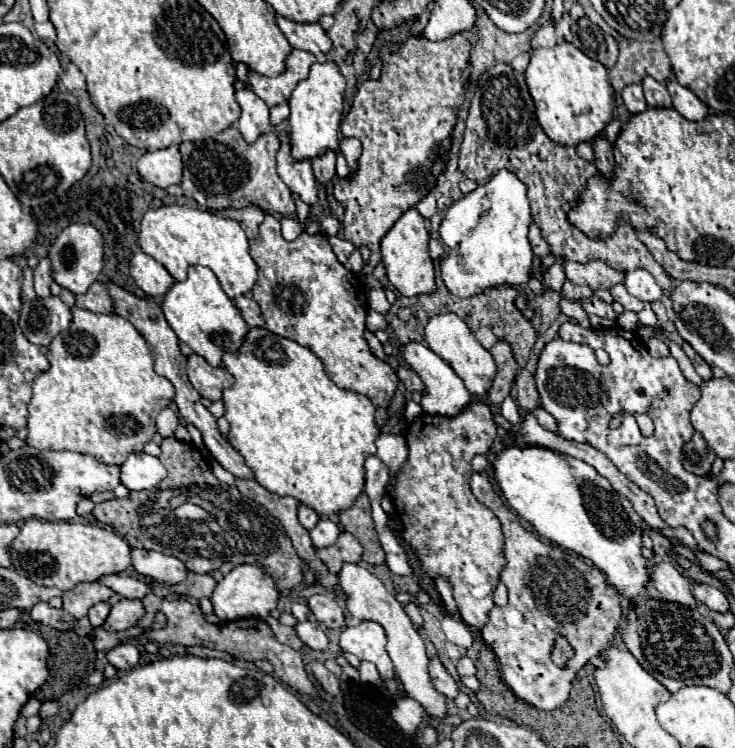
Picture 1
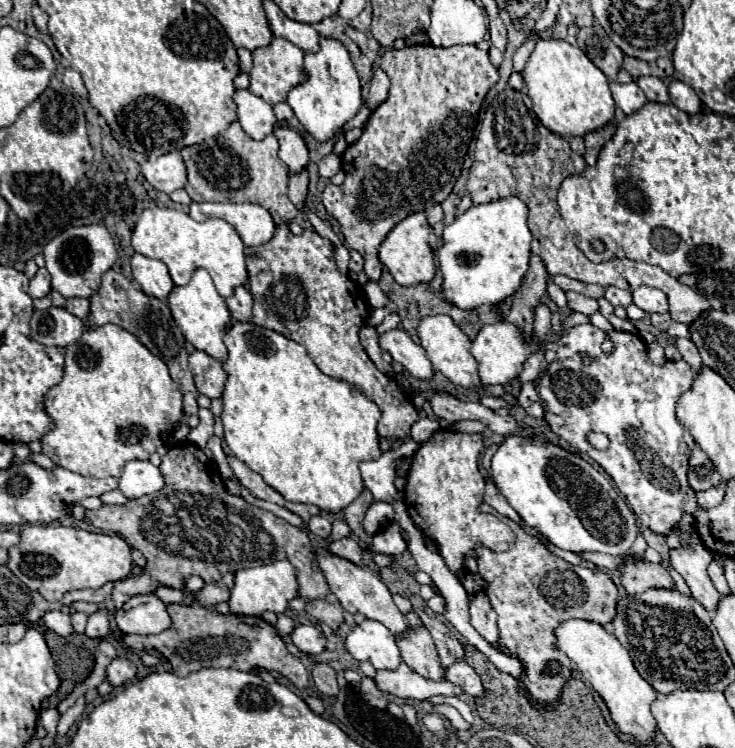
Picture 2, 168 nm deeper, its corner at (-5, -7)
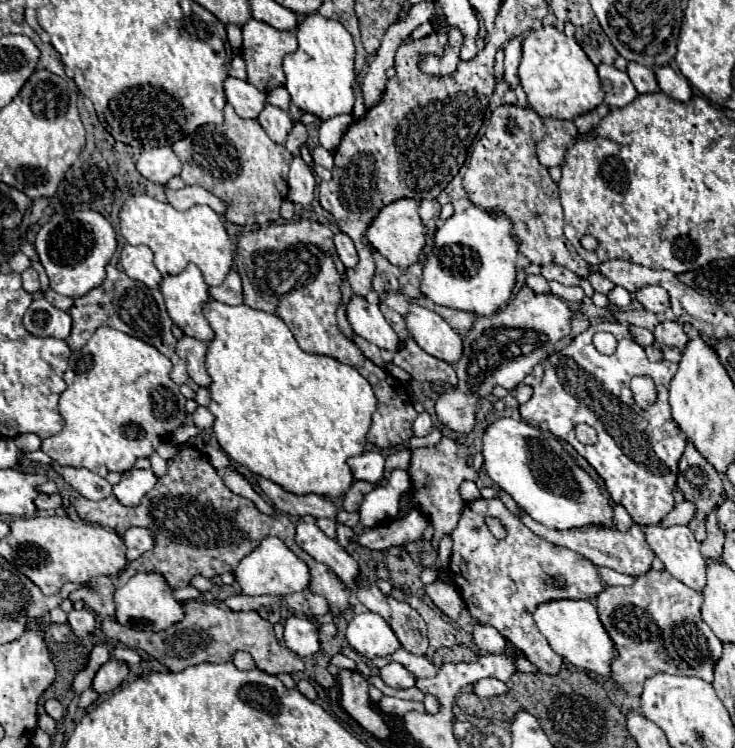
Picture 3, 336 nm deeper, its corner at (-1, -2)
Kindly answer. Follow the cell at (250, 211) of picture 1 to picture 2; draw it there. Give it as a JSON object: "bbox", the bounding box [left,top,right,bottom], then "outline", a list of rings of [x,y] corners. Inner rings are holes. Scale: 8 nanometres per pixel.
{"bbox":[190,202,274,246],"outline":[[[192,202],[190,218],[208,220],[222,218],[234,226],[242,242],[248,246],[260,246],[274,236],[274,220],[268,210],[258,204],[220,204],[220,202]]]}

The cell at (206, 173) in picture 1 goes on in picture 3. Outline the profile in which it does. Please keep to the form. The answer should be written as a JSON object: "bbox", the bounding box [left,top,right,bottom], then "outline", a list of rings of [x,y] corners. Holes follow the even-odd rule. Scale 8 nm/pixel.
{"bbox":[172,109,292,225],"outline":[[[232,109],[226,115],[222,125],[204,125],[172,145],[182,161],[180,177],[186,185],[200,185],[212,195],[226,199],[230,203],[230,223],[270,225],[270,221],[280,219],[280,205],[288,195],[286,177],[292,155],[284,145],[272,143],[258,121],[240,119]]]}

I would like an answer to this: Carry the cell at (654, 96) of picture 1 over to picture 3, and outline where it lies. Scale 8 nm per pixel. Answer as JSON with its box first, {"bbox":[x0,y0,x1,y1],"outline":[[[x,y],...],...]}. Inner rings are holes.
{"bbox":[626,63,658,93],"outline":[[[628,63],[626,73],[632,79],[638,93],[656,93],[658,91],[658,81],[656,81],[656,75],[650,67],[644,67],[640,63]]]}

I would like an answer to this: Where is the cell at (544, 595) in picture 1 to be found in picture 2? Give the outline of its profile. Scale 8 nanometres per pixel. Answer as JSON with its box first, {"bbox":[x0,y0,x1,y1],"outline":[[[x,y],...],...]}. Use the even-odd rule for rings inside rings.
{"bbox":[474,504,618,706],"outline":[[[480,504],[480,512],[496,514],[516,534],[516,546],[512,550],[474,550],[478,574],[486,582],[484,594],[488,596],[494,612],[498,614],[500,644],[524,664],[526,674],[522,674],[520,680],[530,698],[540,706],[556,704],[562,686],[570,678],[570,660],[554,646],[556,624],[570,618],[592,620],[602,626],[610,624],[616,616],[618,588],[606,572],[572,566],[566,560],[558,558],[542,542],[528,536],[520,528],[520,524],[494,512],[494,508],[490,508],[488,504]]]}

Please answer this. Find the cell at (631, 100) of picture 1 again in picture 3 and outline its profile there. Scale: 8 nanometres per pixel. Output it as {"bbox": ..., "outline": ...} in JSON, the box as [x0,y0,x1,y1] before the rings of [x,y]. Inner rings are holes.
{"bbox":[598,65,638,107],"outline":[[[598,65],[598,75],[602,81],[602,89],[606,93],[606,103],[612,107],[626,107],[638,97],[638,91],[634,89],[628,73],[618,71],[616,67]]]}

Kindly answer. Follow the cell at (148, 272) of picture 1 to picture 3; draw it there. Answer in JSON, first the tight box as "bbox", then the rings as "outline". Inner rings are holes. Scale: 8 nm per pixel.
{"bbox":[120,245,162,287],"outline":[[[124,245],[120,263],[130,279],[140,281],[146,287],[158,287],[162,283],[162,275],[154,265],[154,253],[146,245]]]}

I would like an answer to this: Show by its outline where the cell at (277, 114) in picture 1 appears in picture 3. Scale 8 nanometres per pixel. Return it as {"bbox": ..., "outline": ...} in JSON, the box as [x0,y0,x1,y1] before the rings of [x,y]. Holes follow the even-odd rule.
{"bbox":[266,87,290,111],"outline":[[[278,87],[276,91],[268,91],[266,93],[266,101],[282,111],[288,111],[288,105],[290,105],[290,95],[286,91],[286,87]]]}

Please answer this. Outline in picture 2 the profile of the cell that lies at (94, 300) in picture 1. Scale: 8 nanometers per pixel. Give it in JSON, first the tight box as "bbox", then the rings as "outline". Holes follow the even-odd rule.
{"bbox":[64,298,90,320],"outline":[[[68,298],[64,308],[68,312],[72,312],[74,316],[78,316],[80,320],[86,320],[88,318],[88,312],[90,312],[90,302],[86,298]]]}

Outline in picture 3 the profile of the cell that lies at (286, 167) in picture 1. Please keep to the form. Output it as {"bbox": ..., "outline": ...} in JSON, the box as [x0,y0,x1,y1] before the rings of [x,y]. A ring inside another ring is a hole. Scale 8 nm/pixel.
{"bbox":[258,103,294,145],"outline":[[[266,103],[264,111],[258,117],[258,123],[264,127],[268,137],[278,145],[286,143],[286,137],[292,131],[292,125],[294,125],[286,111],[280,111],[278,107],[272,107],[268,103]]]}

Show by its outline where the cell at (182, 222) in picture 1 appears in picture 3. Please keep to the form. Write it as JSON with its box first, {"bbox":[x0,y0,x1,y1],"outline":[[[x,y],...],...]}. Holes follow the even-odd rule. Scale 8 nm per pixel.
{"bbox":[120,195,234,287],"outline":[[[132,195],[120,211],[120,233],[130,245],[148,245],[154,251],[154,263],[162,275],[178,275],[188,263],[194,263],[204,273],[204,281],[216,287],[222,285],[234,263],[232,239],[222,219],[206,205],[196,205],[182,213],[154,197]]]}

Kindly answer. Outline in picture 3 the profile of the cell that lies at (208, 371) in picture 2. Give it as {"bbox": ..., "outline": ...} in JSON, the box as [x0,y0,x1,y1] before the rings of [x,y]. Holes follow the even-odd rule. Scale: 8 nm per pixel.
{"bbox":[176,337,212,387],"outline":[[[184,337],[176,343],[176,353],[180,357],[186,357],[190,379],[196,381],[200,387],[210,387],[210,383],[212,383],[212,379],[204,367],[206,351],[208,351],[208,345],[204,341],[194,339],[194,337]]]}

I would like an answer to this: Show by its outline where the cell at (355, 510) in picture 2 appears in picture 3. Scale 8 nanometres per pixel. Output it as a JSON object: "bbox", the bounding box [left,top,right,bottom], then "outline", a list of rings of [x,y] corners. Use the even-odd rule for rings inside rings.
{"bbox":[344,481,377,511],"outline":[[[354,481],[350,491],[344,495],[344,509],[346,511],[358,511],[360,503],[364,499],[364,489],[374,489],[377,484],[366,483],[366,481]]]}

